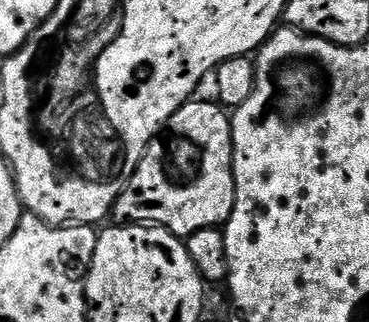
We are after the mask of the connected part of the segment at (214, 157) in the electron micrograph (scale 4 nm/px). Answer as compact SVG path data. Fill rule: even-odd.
M217 102L185 103L170 118L165 134L150 143L136 173L114 202L113 218L122 225L165 227L179 237L226 224L236 197L231 122Z

